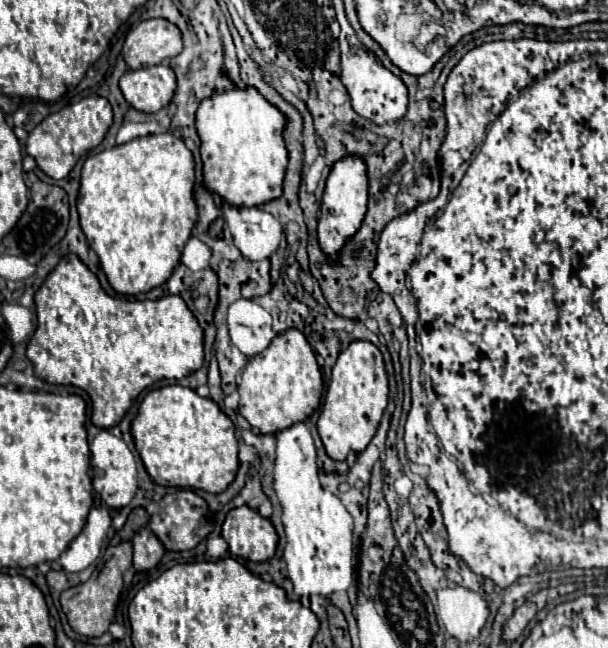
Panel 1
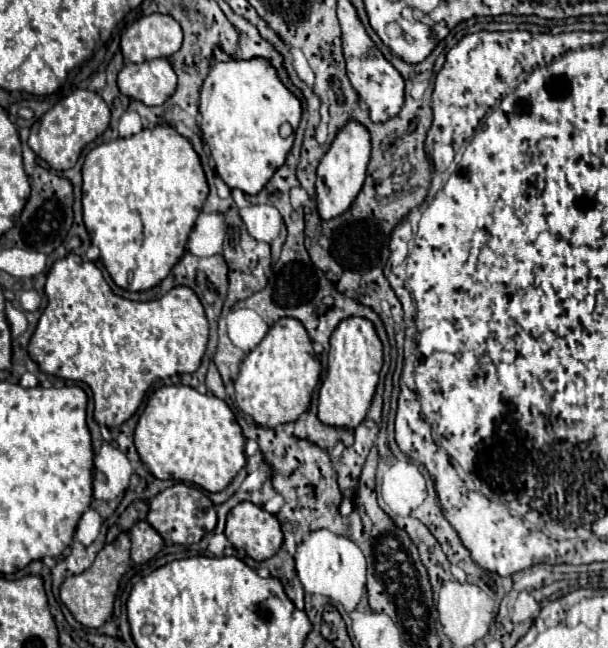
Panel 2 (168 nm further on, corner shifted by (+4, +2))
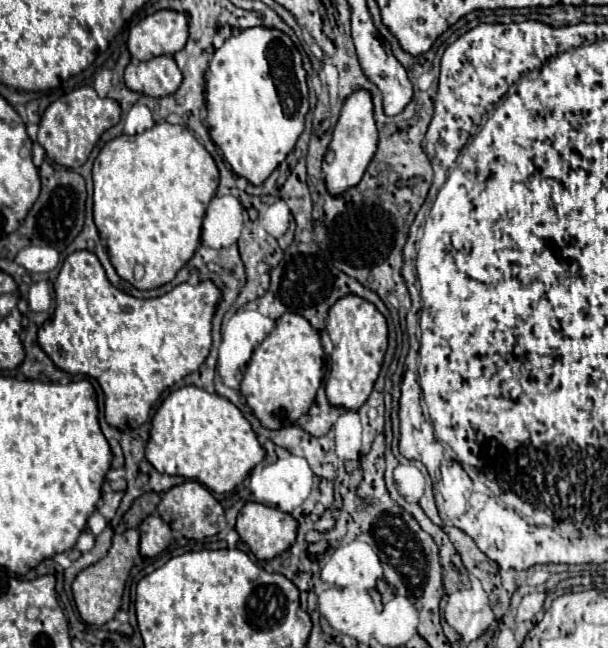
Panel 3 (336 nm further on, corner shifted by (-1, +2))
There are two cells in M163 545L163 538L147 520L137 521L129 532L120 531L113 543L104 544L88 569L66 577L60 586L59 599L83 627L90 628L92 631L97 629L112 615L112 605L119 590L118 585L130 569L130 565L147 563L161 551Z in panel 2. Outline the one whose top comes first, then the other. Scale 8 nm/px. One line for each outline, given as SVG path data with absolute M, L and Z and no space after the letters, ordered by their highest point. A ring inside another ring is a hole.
M147 520L137 521L129 530L132 564L145 564L163 548L164 540Z
M119 532L113 543L102 546L102 550L96 555L92 565L82 573L69 575L60 586L60 598L64 606L74 615L74 619L83 627L92 631L105 624L106 619L112 615L112 605L119 590L121 578L130 569L131 540L129 532Z

